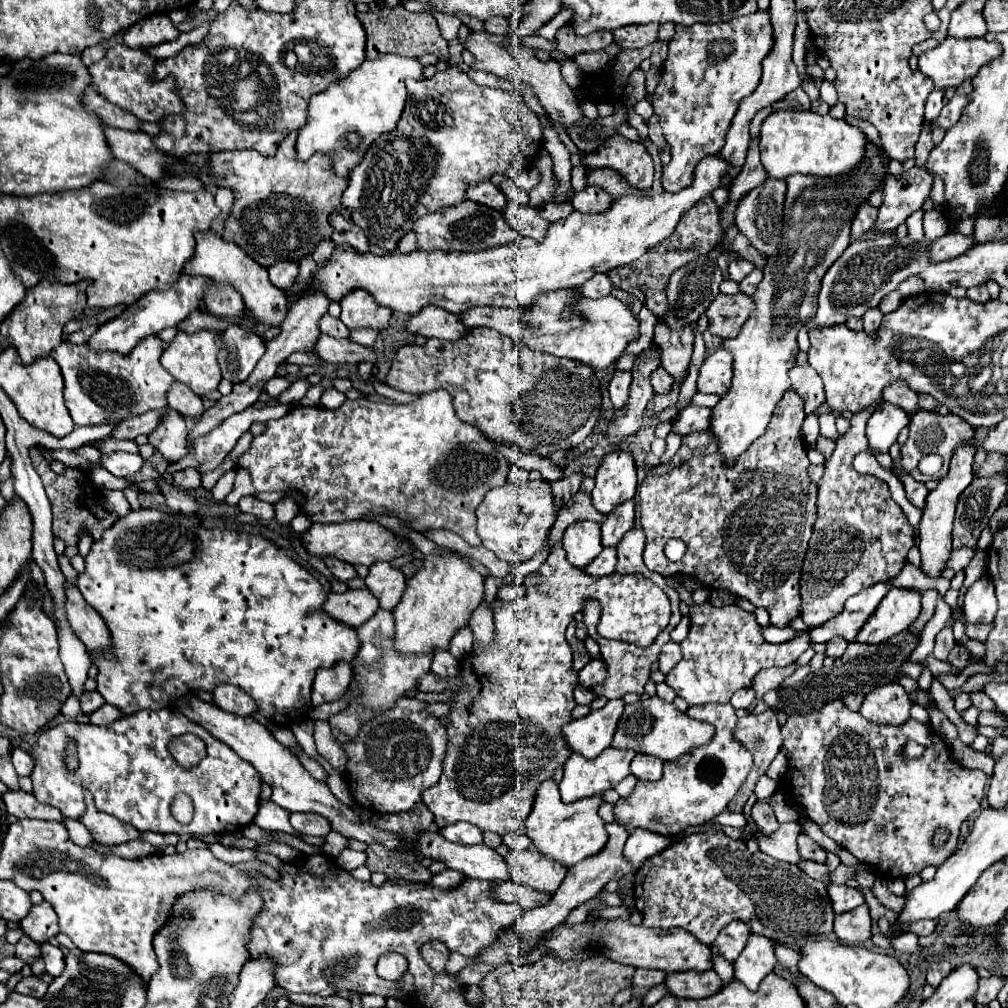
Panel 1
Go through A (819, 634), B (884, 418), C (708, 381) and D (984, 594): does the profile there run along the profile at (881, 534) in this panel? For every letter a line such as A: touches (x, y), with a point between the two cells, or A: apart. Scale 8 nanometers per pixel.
A: touches (845, 602)
B: touches (865, 430)
C: apart
D: apart

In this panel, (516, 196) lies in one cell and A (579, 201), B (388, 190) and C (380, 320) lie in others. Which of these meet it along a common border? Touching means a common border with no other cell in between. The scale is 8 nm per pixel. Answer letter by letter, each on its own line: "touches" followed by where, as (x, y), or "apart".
A: apart
B: touches (500, 173)
C: apart

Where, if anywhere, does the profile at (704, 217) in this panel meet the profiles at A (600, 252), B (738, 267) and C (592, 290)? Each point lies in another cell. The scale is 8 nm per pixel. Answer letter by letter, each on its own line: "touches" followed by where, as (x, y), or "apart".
A: touches (660, 241)
B: apart
C: touches (609, 280)

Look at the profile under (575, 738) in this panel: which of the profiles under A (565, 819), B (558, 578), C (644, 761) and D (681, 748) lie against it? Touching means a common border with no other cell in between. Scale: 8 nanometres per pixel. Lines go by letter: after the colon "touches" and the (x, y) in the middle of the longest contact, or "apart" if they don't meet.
A: apart
B: touches (563, 737)
C: apart
D: touches (617, 724)

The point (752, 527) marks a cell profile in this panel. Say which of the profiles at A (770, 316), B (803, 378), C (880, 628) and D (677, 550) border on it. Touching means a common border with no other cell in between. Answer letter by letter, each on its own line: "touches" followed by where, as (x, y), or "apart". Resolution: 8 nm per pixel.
A: touches (754, 439)
B: touches (801, 399)
C: apart
D: touches (683, 554)

